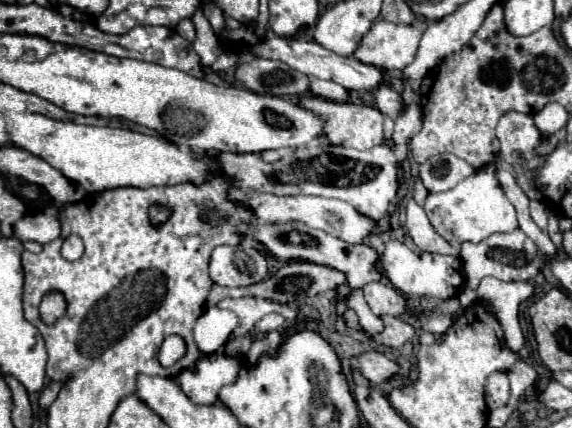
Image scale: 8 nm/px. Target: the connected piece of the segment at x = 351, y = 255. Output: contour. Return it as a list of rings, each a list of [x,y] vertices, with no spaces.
[[[256,221],[256,223],[252,223],[252,229],[248,231],[248,235],[252,235],[256,241],[260,241],[280,261],[286,261],[286,259],[310,261],[310,263],[318,263],[318,265],[342,271],[352,289],[362,289],[370,281],[382,279],[382,273],[378,269],[380,255],[376,253],[376,249],[372,249],[370,245],[364,245],[364,243],[360,243],[360,245],[344,243],[340,239],[334,239],[332,235],[326,235],[324,231],[310,229],[304,223],[286,223],[286,225],[280,223],[280,225],[264,227],[262,223]]]

